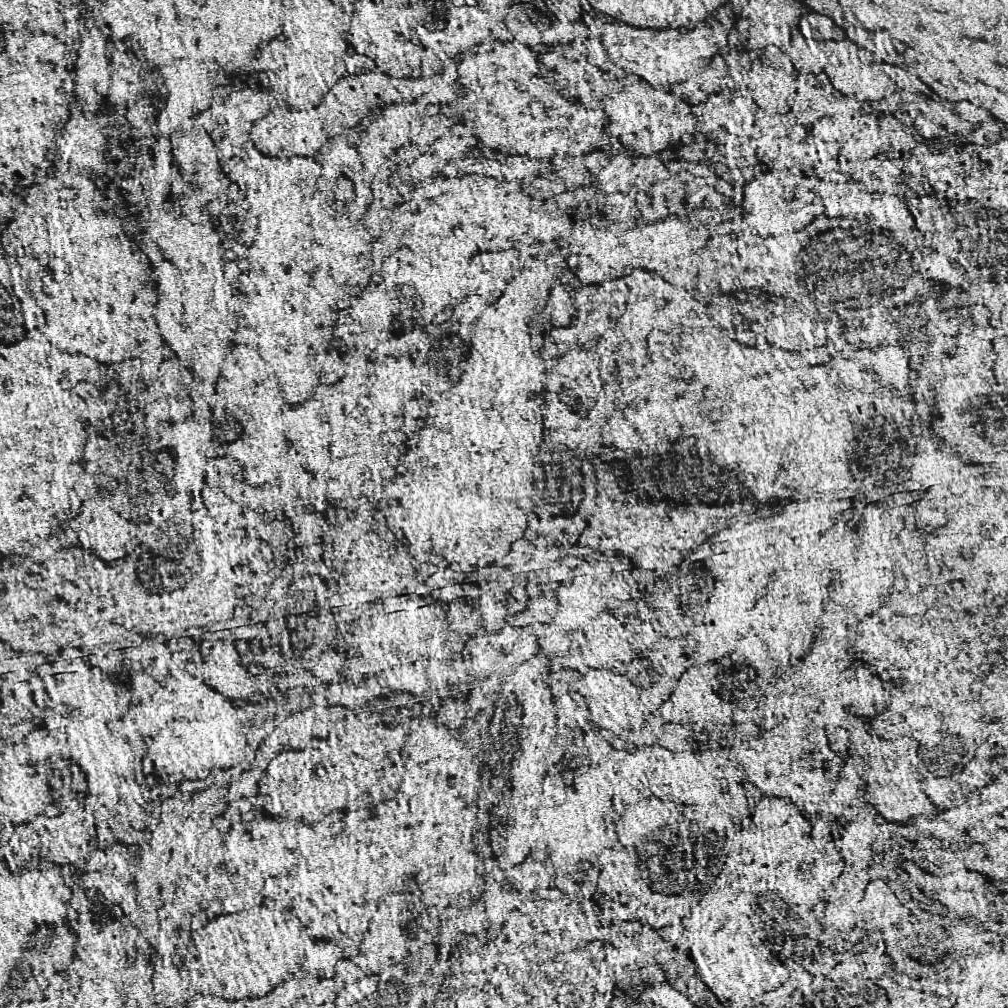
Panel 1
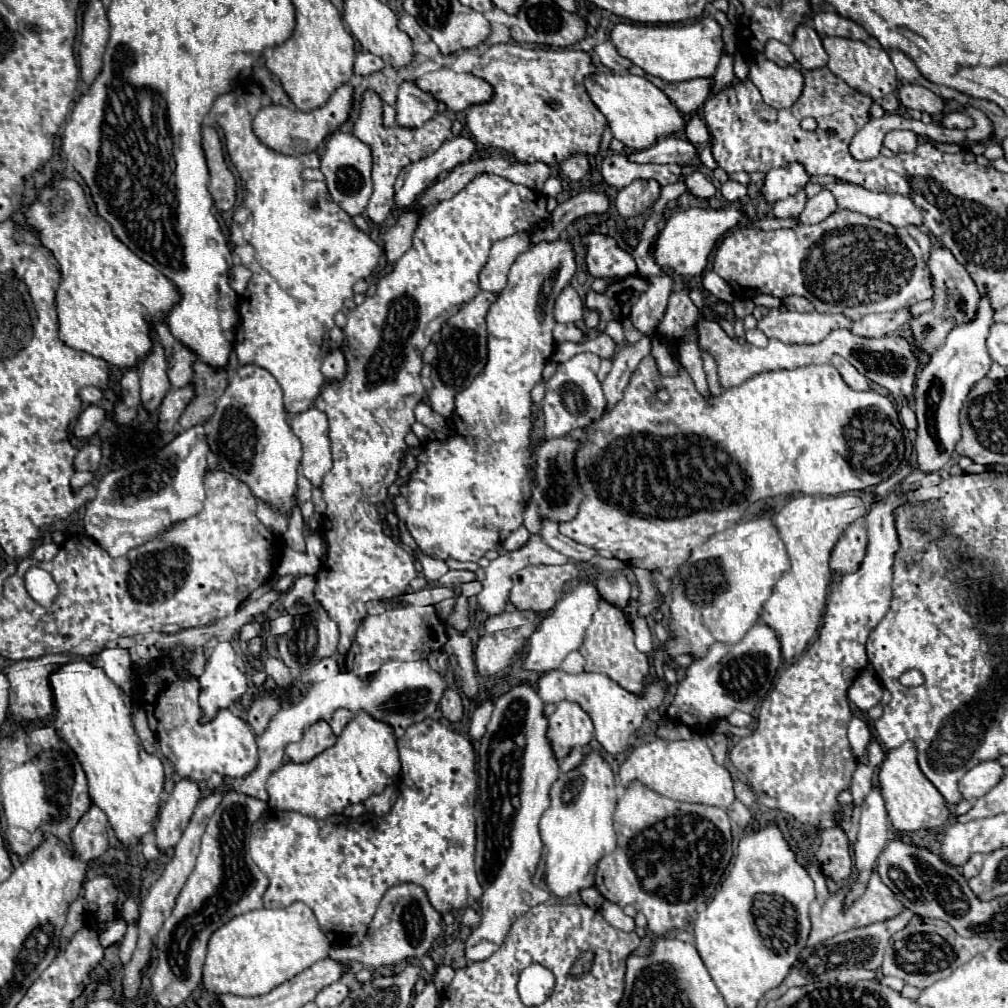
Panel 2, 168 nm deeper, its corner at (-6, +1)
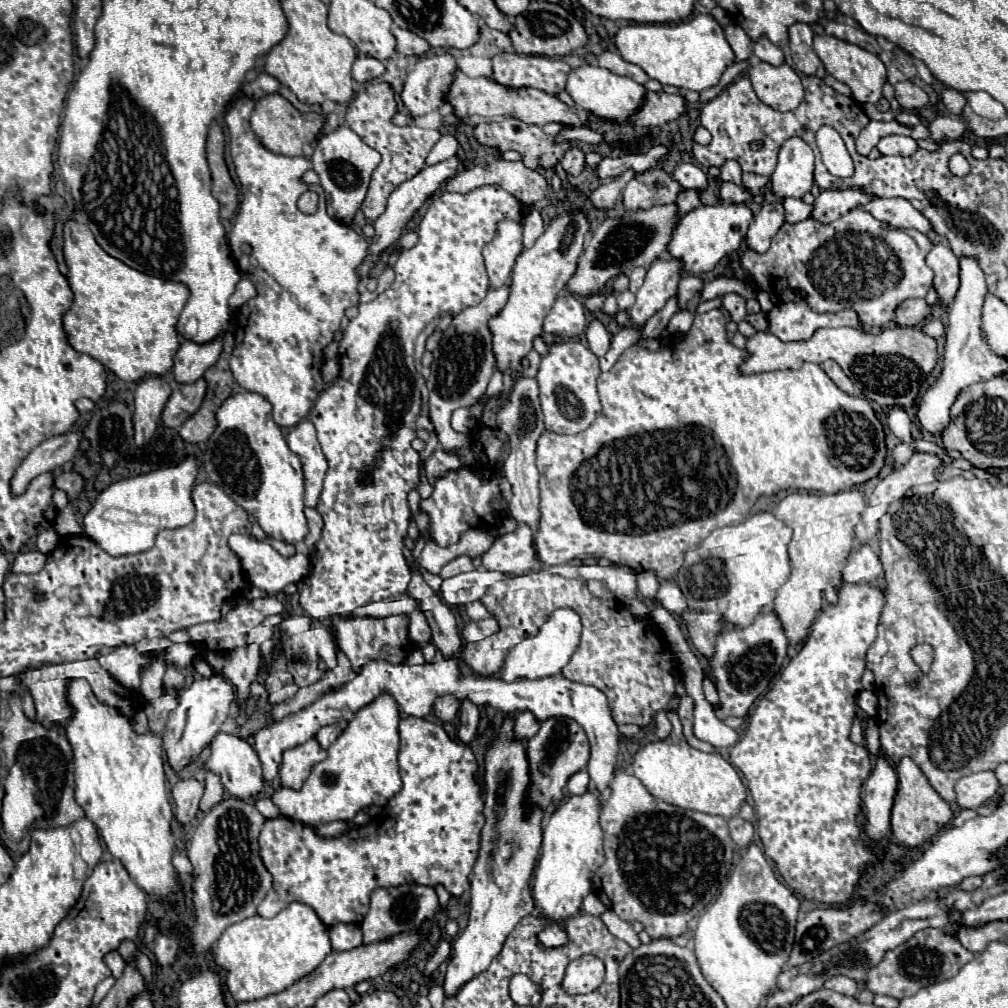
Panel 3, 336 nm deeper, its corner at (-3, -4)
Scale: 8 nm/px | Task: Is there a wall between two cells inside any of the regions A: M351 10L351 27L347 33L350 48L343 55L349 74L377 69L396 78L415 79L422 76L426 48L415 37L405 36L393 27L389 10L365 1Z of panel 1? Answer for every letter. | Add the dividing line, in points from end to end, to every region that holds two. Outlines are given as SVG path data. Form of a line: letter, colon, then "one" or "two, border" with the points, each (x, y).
A: two, border (350, 47), (364, 53), (376, 68)

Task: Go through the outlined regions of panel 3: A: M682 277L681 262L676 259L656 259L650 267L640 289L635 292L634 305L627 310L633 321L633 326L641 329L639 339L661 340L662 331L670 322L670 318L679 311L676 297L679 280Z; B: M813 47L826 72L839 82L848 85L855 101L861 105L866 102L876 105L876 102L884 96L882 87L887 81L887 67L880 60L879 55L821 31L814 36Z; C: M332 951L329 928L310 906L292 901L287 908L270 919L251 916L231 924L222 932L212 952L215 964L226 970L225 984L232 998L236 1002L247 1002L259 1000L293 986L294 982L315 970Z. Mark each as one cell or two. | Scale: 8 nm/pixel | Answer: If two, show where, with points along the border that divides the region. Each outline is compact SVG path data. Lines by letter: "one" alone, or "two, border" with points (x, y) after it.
A: two, border (674, 297), (671, 297), (640, 328)
B: one
C: one

